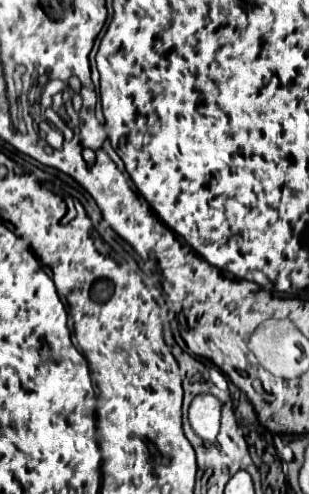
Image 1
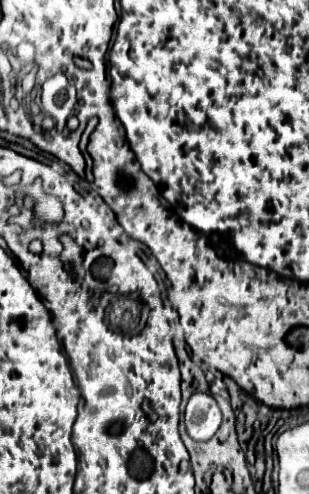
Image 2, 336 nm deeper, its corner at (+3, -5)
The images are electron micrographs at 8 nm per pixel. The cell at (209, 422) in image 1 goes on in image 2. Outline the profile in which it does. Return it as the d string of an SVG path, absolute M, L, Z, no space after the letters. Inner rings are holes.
M194 392L186 404L184 424L194 440L210 440L222 424L222 412L210 394Z

